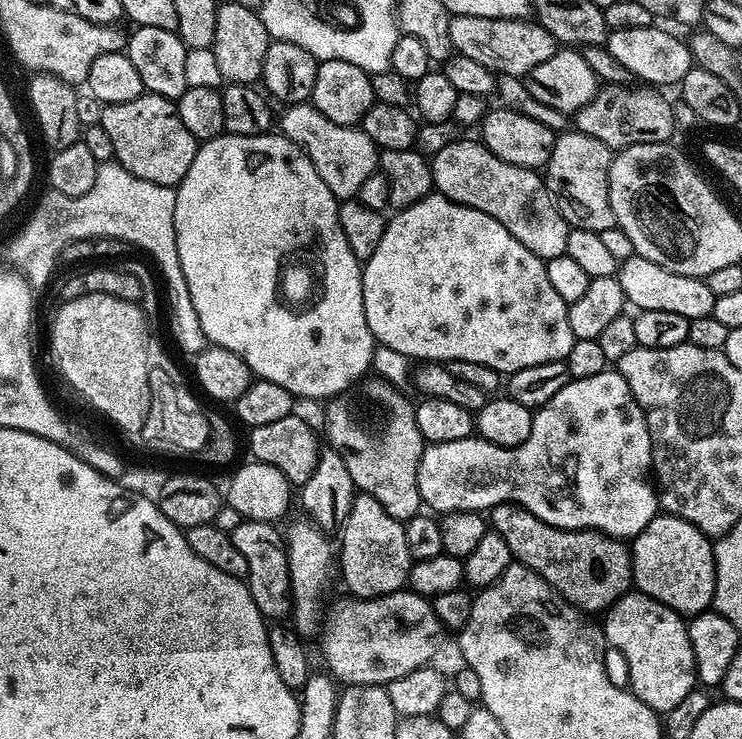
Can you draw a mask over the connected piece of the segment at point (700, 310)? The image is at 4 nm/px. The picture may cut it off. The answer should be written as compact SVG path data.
M632 256L623 261L618 268L618 279L622 286L622 294L633 309L645 312L646 310L666 310L673 314L682 314L688 321L697 320L703 316L710 316L714 310L716 297L710 294L707 279L699 276L683 276L674 274L674 270L666 270L658 266L658 262L650 262L650 258Z

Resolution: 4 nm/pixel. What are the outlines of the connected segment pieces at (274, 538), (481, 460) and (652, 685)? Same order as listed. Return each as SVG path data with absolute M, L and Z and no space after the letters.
M243 519L241 525L230 533L234 546L242 550L246 557L248 575L246 583L258 610L272 622L280 622L292 610L292 583L288 565L288 549L285 537L275 523L267 524L261 520Z
M605 370L602 374L594 374L594 378L578 378L577 380L569 379L566 386L562 386L562 390L558 390L558 394L554 394L554 398L550 398L550 402L546 402L541 408L535 409L532 417L532 425L530 426L530 438L526 438L526 442L522 442L522 446L517 448L503 448L502 446L494 446L488 440L482 440L475 435L470 435L465 440L458 442L442 442L441 444L428 444L425 447L422 458L418 462L418 490L420 491L420 499L425 505L428 504L433 513L447 514L449 512L479 512L481 514L487 513L494 506L499 504L514 503L521 504L526 510L533 512L538 518L542 518L542 522L546 522L550 526L558 526L559 528L588 528L591 532L605 532L608 536L615 536L617 538L634 538L649 522L658 515L658 492L654 487L653 481L650 479L652 472L652 435L648 429L648 418L644 414L644 408L638 406L638 402L634 398L634 394L630 390L630 386L626 386L626 378L622 378L619 370Z
M629 590L607 609L604 618L602 631L605 641L620 651L628 667L627 687L646 702L646 706L658 714L667 714L697 687L694 650L690 646L685 617L680 613L670 610L645 592Z

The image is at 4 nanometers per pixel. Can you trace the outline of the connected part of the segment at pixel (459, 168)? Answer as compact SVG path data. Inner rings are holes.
M474 138L451 141L430 163L433 185L439 195L490 215L531 253L546 262L565 255L571 229L537 171L504 162L483 141Z

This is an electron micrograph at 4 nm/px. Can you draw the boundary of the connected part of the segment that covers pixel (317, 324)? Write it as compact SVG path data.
M275 131L263 132L261 136L225 134L213 140L203 141L196 149L194 162L190 164L186 178L182 178L176 188L174 226L178 258L194 302L194 310L198 314L198 322L202 322L205 337L213 345L240 355L252 371L253 377L269 380L290 390L294 398L305 396L308 400L331 401L347 393L349 391L347 388L351 384L359 385L369 375L368 367L372 364L374 341L364 309L362 262L354 256L354 251L350 250L346 234L343 233L342 222L339 221L339 208L336 195L330 190L330 186L326 186L326 182L322 182L322 174L314 170L314 162L310 162L304 149Z

